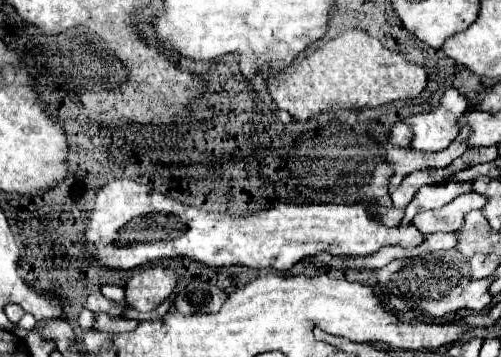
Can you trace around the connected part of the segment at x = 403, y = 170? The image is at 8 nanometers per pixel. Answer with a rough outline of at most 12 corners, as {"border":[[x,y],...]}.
{"border":[[463,134],[443,152],[417,152],[389,144],[395,166],[389,193],[415,170],[445,168],[469,148]]}

